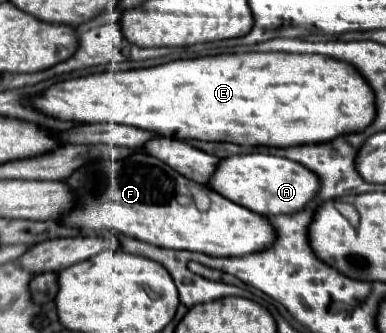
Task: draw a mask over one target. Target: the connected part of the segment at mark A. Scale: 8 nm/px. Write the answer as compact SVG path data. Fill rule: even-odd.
M250 153L250 155L234 155L222 159L210 187L216 193L222 193L226 199L244 205L250 211L262 215L292 215L302 211L320 191L320 179L316 173L306 169L304 165L264 153Z

